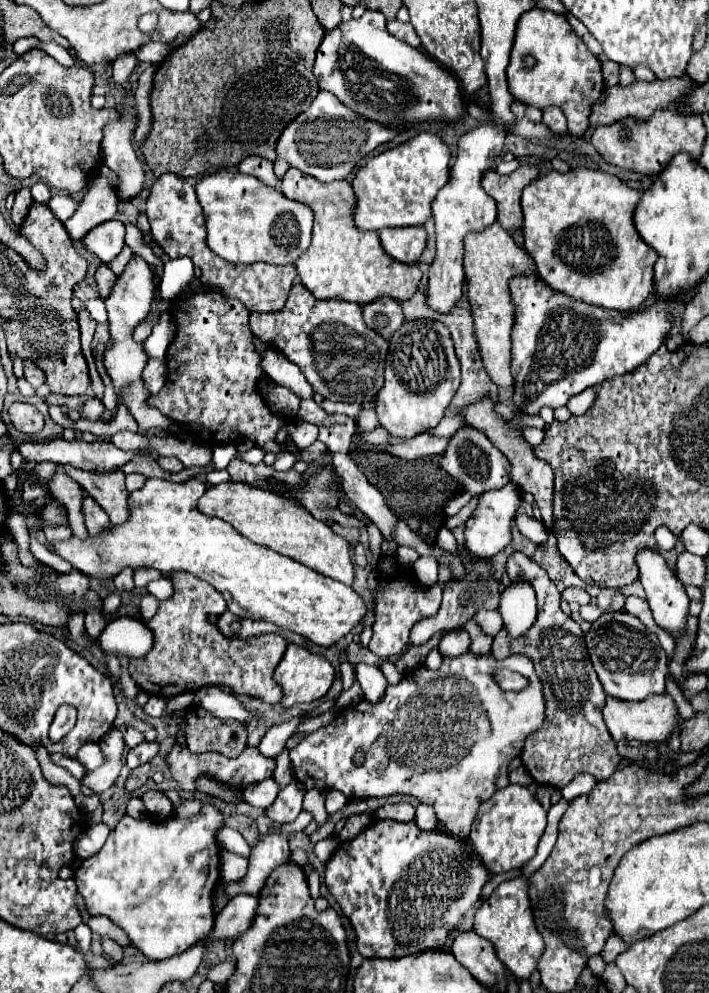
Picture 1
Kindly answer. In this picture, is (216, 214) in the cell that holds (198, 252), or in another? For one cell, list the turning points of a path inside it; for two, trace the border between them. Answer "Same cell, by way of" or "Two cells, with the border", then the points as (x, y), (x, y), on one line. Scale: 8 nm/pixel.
Two cells, with the border (195, 188), (195, 193), (205, 218), (208, 248), (211, 248), (214, 254), (223, 258), (226, 262), (239, 265), (253, 264)

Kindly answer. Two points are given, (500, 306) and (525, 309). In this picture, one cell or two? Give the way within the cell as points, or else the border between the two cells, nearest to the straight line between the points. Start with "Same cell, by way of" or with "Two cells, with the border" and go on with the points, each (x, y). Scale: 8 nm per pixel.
Two cells, with the border (513, 388), (514, 377), (512, 376), (510, 362), (511, 333), (515, 314), (514, 305), (510, 298), (509, 283), (514, 276), (536, 274)

